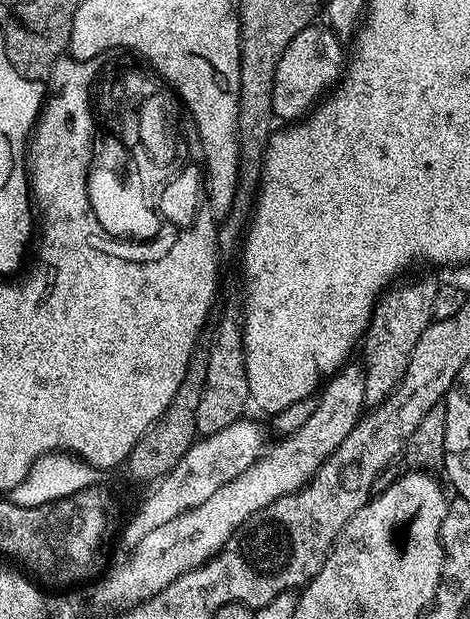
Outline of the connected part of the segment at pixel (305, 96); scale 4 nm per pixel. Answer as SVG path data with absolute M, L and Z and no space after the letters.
M315 22L300 30L280 54L276 78L272 82L272 110L282 122L297 122L307 115L341 81L344 75L344 52L339 33Z

